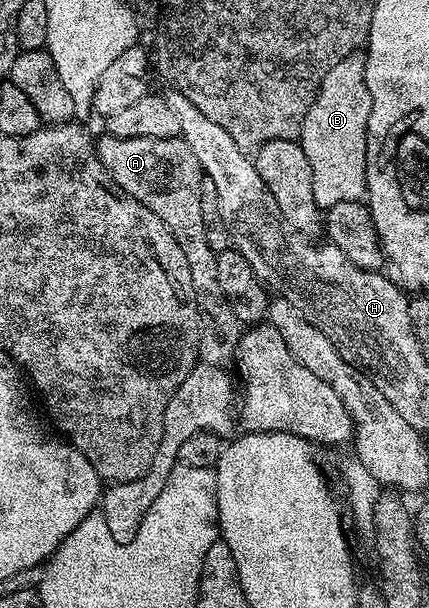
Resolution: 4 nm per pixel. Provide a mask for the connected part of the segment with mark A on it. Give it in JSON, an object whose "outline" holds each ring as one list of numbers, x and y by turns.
{"outline":[[107,132,101,133,100,138,95,139,96,155,102,160,106,172,125,190,134,200,138,200,146,208,150,208,162,223,163,229,178,240,178,248,182,248,182,256,186,256,186,264,190,264,190,284,194,288,196,307,200,313,200,353,199,361,206,366,223,367,224,362,231,363,240,349,240,336,242,323,238,316,234,316,234,308,226,300,222,292,222,284,218,284,218,251,210,248,210,240,206,240,206,228,202,220,202,184,206,177,200,169,198,156,190,152,190,148,184,143,184,139,163,138,154,140,148,136,137,138,119,138]]}

